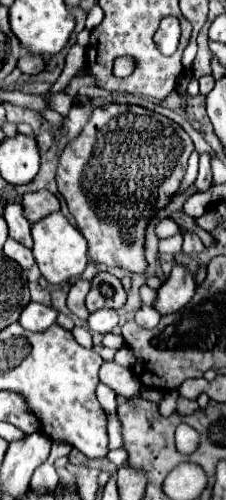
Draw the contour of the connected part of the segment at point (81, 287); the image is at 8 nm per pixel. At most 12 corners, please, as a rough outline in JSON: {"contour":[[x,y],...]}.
{"contour":[[78,278],[68,292],[68,308],[80,320],[90,312],[84,306],[90,280]]}

